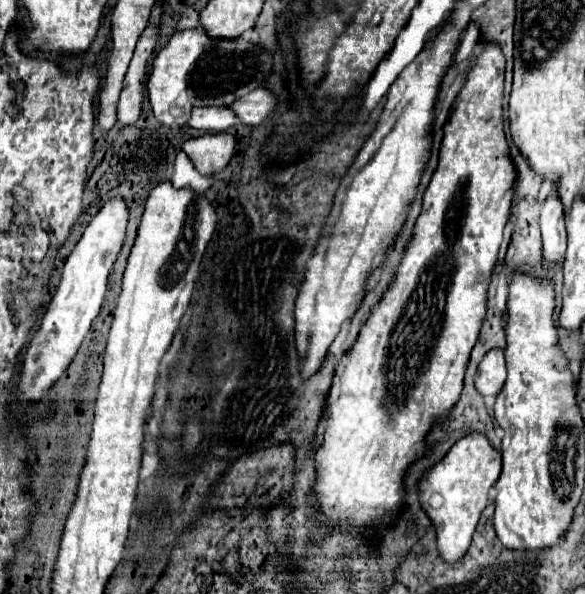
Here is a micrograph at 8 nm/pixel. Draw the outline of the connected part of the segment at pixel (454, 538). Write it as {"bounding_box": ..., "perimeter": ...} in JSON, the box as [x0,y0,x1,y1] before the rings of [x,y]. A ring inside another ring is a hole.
{"bounding_box":[418,435,500,563],"perimeter":[[[466,435],[456,441],[448,455],[444,455],[436,465],[432,465],[418,483],[420,505],[430,517],[436,529],[436,547],[440,559],[446,563],[460,561],[472,541],[472,533],[478,525],[478,519],[488,503],[488,491],[500,475],[500,455],[494,451],[490,441],[484,435]],[[438,497],[438,505],[432,499]]]}

